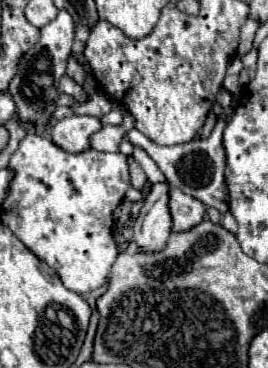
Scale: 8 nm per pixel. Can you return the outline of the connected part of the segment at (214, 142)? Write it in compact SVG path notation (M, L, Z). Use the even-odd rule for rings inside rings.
M226 107L220 115L218 121L212 129L212 135L206 139L194 139L188 143L180 143L180 145L172 145L172 147L164 147L158 145L154 141L150 141L146 135L142 135L138 129L132 129L126 137L130 139L132 145L142 147L160 167L160 171L166 175L168 183L180 191L184 191L186 195L192 195L196 199L200 199L204 205L218 209L222 215L228 211L228 191L226 191L226 183L224 183L224 167L226 167L226 157L224 157L224 147L222 147L222 133L228 125L228 121L232 119L234 109Z

